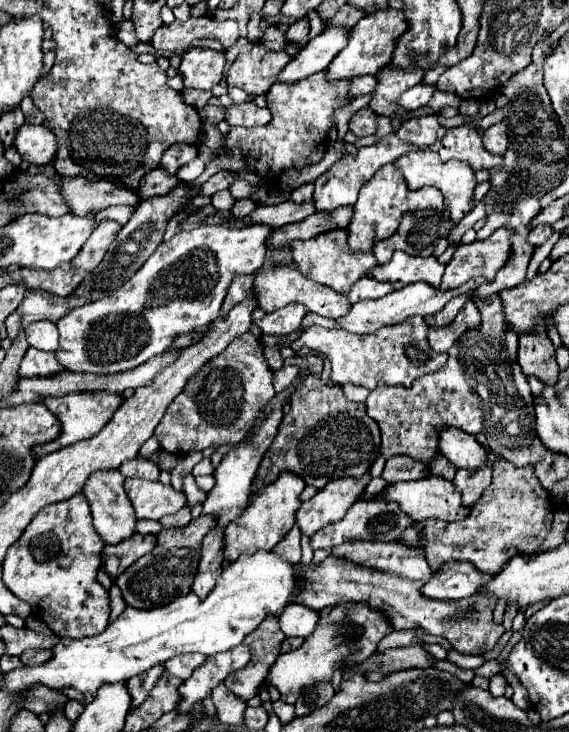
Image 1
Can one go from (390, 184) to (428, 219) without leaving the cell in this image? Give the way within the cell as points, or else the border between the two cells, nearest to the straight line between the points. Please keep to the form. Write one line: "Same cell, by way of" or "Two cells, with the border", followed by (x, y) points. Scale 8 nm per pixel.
Two cells, with the border (373, 254), (373, 248), (380, 241), (389, 239), (396, 233), (405, 214), (424, 209), (442, 210)

